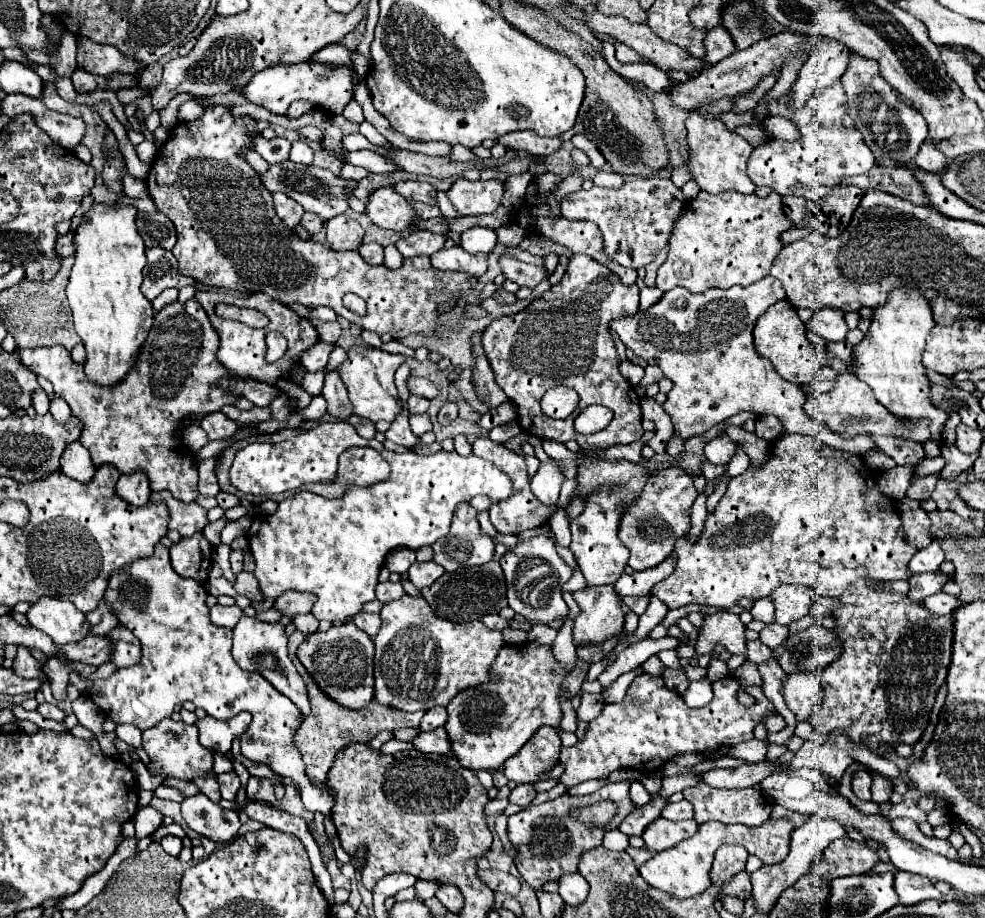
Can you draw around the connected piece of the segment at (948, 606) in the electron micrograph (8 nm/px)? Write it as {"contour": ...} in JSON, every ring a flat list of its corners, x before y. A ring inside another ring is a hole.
{"contour":[[938,592,938,594,930,596,930,598,926,598,926,600,924,600,924,606,926,606,932,614,942,616,942,614,952,614,952,612,960,606,960,600,954,598,954,596,948,596,948,594,944,594,944,592]]}

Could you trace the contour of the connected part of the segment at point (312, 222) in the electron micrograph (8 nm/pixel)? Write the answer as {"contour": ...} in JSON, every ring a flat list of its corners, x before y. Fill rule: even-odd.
{"contour":[[304,212,300,224,302,224,310,234,316,234,316,232,320,232,320,230,324,228,324,220,318,218,318,214,314,214,314,212]]}

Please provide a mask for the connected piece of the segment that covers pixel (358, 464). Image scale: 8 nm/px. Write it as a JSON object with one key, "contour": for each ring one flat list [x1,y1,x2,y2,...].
{"contour":[[352,446,340,456,338,482,352,482,358,486,368,486,380,482,388,476,388,462,374,448]]}

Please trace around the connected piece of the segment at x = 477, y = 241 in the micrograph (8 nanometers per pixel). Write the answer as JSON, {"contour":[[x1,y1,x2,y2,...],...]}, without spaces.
{"contour":[[474,226,466,230,460,236,460,246,470,248,470,254,490,254,492,248,496,246,496,230,484,228,484,226]]}

